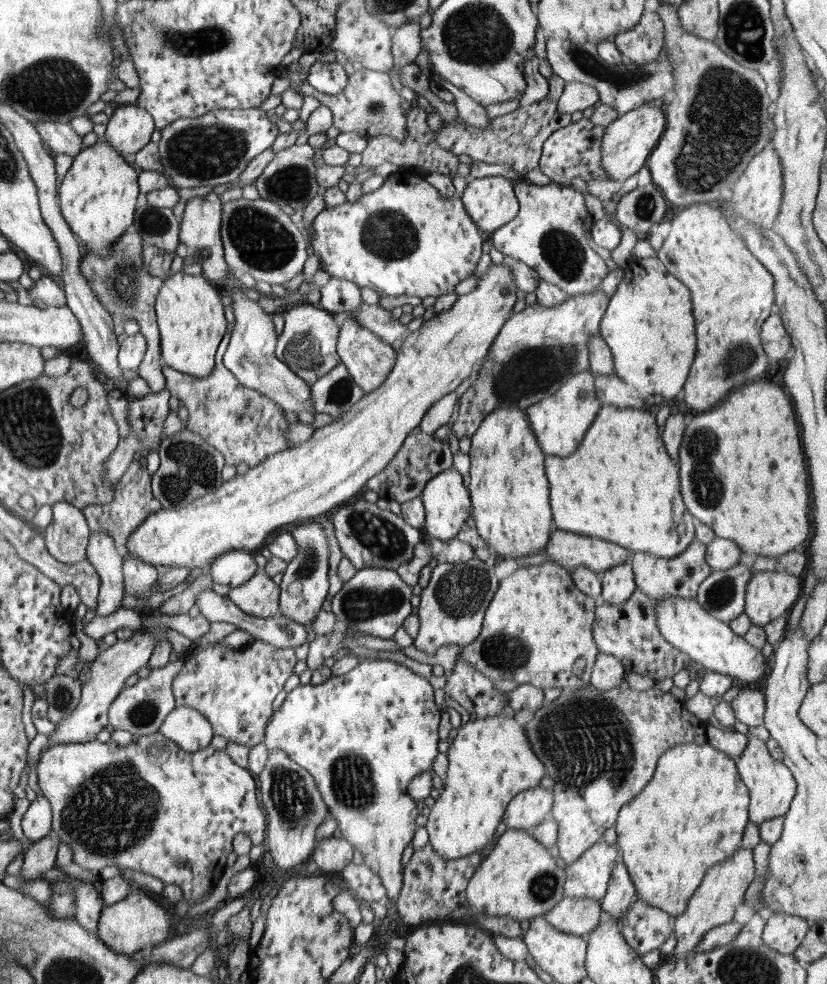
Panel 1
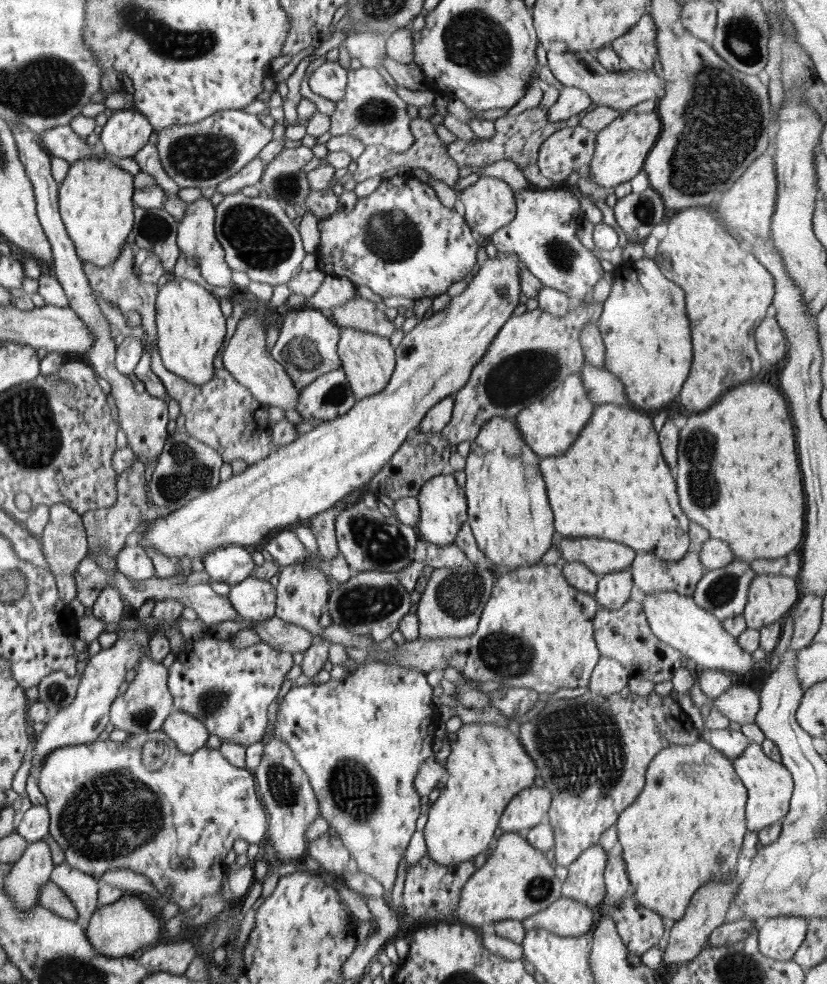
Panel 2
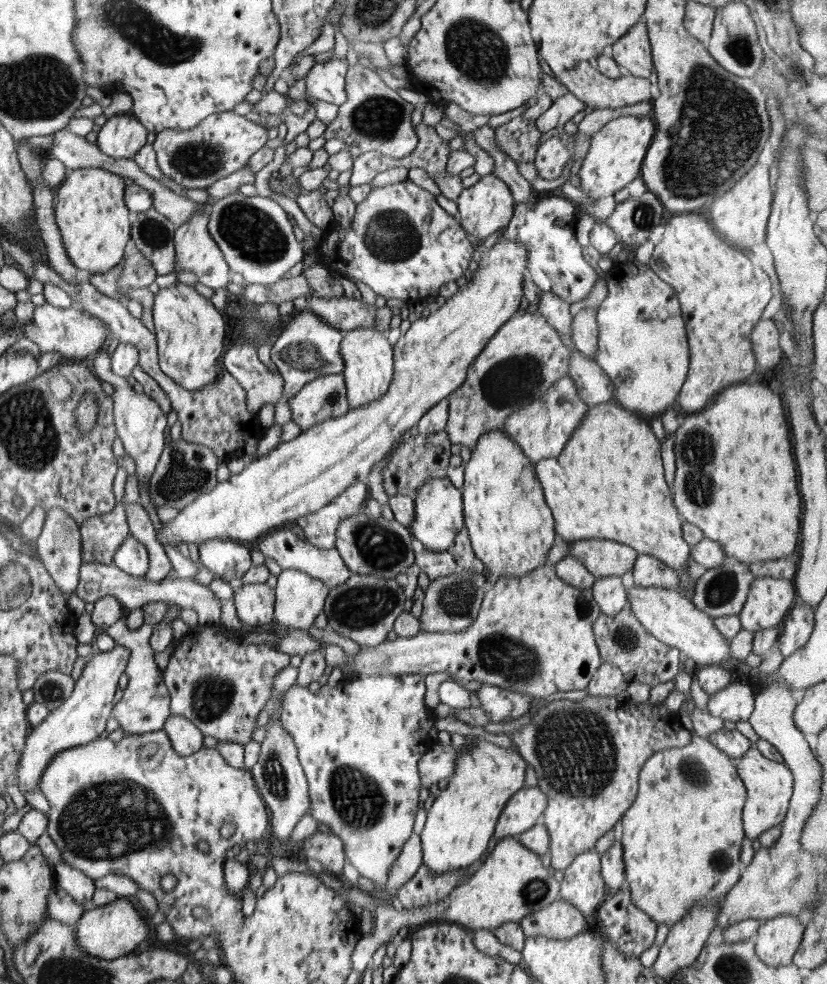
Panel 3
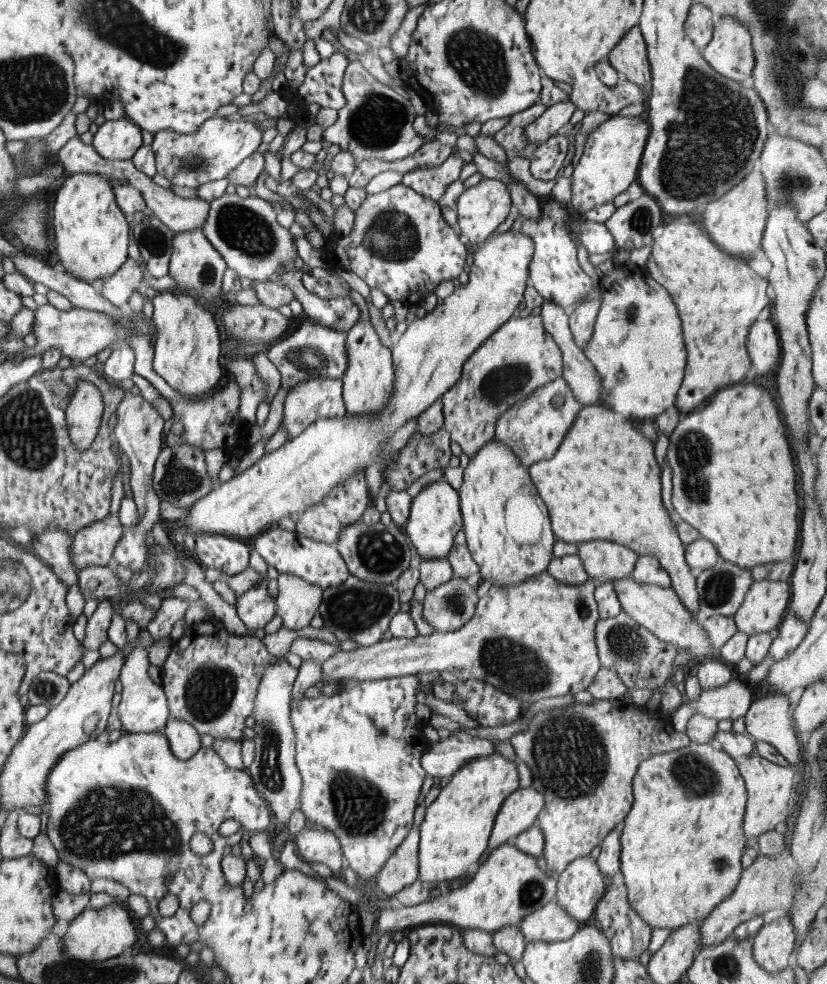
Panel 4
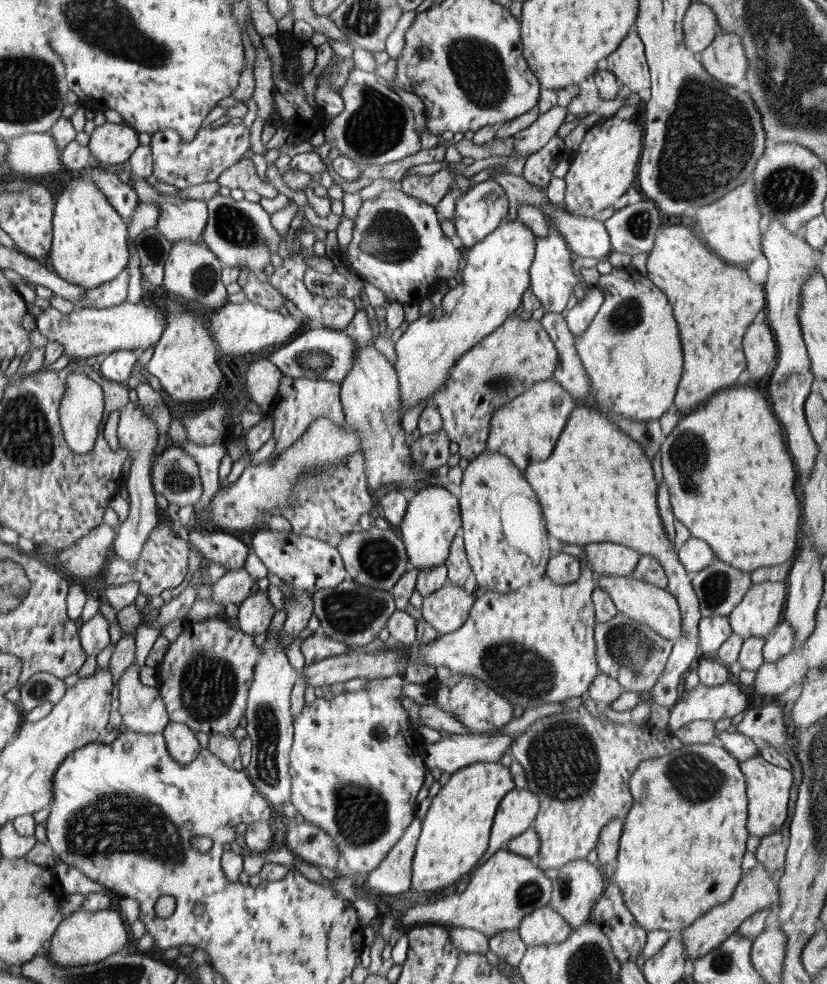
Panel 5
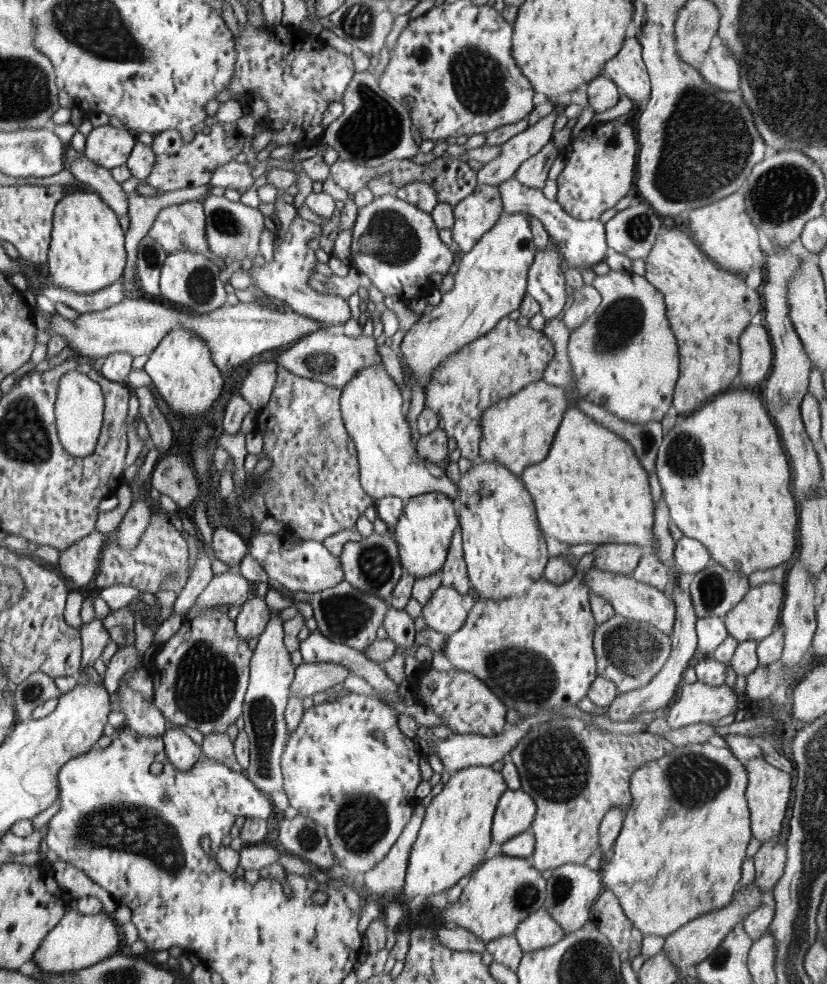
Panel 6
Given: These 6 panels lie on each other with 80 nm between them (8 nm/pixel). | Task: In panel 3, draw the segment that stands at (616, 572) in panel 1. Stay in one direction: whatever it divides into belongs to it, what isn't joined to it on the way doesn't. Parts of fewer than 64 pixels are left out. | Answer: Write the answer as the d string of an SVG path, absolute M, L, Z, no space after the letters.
M621 576L597 579L593 584L592 591L601 613L606 616L614 616L614 614L621 612L629 600Z

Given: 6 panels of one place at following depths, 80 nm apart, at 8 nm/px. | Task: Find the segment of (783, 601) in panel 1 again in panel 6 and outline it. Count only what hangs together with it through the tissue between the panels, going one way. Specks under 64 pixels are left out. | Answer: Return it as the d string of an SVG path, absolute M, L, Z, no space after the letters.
M762 583L750 588L746 596L723 618L728 636L738 644L746 641L760 642L767 638L779 624L784 597L784 585L780 583Z

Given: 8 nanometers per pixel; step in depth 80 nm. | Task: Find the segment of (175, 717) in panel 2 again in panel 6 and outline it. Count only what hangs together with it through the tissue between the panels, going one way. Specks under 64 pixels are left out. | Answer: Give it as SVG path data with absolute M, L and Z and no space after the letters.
M182 727L167 728L162 737L168 760L178 770L190 770L201 755L200 746L186 735Z

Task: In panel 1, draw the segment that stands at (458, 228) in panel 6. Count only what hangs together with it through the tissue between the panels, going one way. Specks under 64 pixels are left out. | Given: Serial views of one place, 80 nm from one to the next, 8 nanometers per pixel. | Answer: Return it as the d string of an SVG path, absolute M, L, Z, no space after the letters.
M502 176L473 179L460 198L466 213L483 234L504 226L519 210L512 182Z

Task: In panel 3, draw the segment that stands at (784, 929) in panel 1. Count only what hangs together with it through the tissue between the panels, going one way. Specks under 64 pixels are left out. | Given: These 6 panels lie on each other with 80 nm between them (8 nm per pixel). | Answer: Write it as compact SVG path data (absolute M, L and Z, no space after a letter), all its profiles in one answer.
M780 915L767 919L755 936L756 954L768 966L792 965L793 956L803 939L805 927L795 915Z

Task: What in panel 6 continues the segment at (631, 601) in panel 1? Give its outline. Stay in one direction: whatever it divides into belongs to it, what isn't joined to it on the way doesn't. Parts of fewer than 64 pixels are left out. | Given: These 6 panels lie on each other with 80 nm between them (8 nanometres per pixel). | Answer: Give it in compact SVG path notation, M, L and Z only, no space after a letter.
M614 616L602 625L597 625L593 648L597 674L614 682L619 694L646 687L660 673L671 653L671 638L650 624Z

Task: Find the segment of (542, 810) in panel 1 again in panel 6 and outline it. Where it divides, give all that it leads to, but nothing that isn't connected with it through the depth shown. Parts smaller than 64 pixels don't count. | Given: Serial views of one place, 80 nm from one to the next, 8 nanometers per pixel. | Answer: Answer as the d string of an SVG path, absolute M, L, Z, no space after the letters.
M521 788L504 791L495 808L491 845L488 847L485 860L498 855L507 840L531 828L536 809L535 800Z

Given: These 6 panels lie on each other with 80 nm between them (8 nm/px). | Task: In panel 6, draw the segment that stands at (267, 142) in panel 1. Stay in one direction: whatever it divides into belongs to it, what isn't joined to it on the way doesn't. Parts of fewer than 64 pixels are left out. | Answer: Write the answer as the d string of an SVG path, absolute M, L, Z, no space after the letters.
M216 123L210 127L210 132L196 134L190 143L184 143L182 135L175 129L164 130L154 135L152 151L156 155L156 166L146 178L146 184L155 188L158 195L176 190L204 186L212 179L212 173L218 167L235 160L242 153L246 137L239 132L236 124Z

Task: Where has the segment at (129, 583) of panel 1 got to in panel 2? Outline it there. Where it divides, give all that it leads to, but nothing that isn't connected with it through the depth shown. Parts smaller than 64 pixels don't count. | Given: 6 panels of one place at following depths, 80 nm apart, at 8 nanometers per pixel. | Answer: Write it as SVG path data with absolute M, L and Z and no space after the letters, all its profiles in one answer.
M125 546L116 556L117 570L134 581L155 577L155 566L147 551L140 546Z

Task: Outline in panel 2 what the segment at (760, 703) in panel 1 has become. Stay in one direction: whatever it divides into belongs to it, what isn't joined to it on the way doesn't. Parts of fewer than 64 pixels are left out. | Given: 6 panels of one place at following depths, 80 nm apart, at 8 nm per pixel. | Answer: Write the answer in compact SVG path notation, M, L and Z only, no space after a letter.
M734 684L724 694L713 700L713 706L732 722L752 724L760 706L760 695L752 688Z

